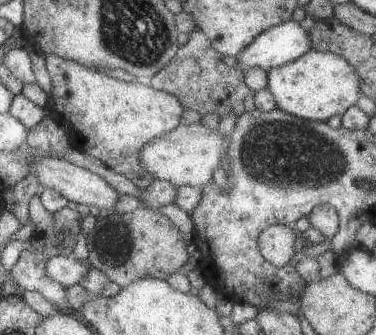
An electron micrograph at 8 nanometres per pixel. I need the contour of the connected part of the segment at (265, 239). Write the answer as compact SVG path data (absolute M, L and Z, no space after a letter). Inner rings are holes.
M278 223L269 226L260 236L260 250L264 258L277 267L285 267L293 263L297 252L299 233L291 226Z

